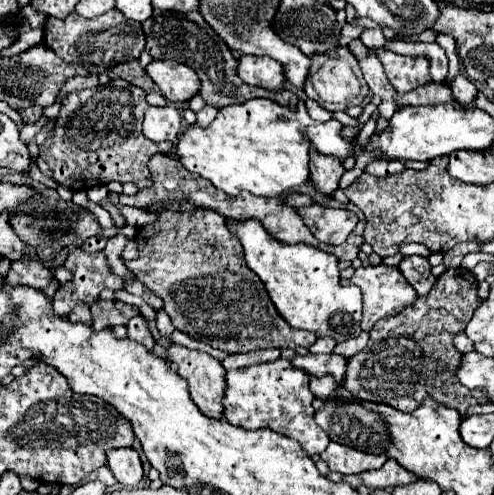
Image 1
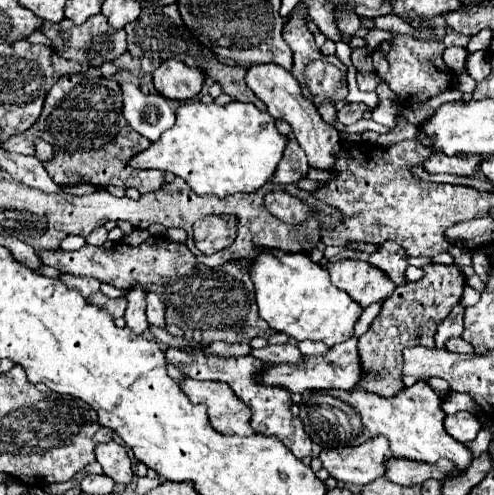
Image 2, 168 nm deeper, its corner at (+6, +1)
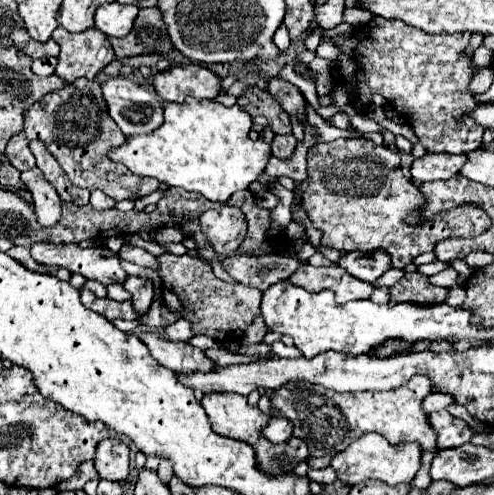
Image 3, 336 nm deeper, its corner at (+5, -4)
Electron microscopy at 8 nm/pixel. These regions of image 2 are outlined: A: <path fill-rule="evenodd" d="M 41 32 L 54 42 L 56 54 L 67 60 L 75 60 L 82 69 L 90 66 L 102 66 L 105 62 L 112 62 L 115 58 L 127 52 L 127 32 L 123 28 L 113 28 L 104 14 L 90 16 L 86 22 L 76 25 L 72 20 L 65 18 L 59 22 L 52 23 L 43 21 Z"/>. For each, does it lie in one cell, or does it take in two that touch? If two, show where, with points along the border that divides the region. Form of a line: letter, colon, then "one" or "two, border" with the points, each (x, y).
A: one

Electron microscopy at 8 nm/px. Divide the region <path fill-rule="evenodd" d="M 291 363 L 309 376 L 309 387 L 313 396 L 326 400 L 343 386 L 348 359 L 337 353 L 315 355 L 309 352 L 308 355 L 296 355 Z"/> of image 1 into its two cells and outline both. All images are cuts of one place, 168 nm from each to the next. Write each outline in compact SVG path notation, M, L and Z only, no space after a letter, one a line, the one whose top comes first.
M309 352L308 355L296 355L291 363L308 376L322 377L330 374L340 382L347 374L348 359L337 353L315 355Z
M324 375L322 377L309 376L310 392L313 396L320 398L320 400L328 399L328 396L332 395L334 391L337 391L339 387L343 386L343 380L337 382L337 379L333 378L333 375Z

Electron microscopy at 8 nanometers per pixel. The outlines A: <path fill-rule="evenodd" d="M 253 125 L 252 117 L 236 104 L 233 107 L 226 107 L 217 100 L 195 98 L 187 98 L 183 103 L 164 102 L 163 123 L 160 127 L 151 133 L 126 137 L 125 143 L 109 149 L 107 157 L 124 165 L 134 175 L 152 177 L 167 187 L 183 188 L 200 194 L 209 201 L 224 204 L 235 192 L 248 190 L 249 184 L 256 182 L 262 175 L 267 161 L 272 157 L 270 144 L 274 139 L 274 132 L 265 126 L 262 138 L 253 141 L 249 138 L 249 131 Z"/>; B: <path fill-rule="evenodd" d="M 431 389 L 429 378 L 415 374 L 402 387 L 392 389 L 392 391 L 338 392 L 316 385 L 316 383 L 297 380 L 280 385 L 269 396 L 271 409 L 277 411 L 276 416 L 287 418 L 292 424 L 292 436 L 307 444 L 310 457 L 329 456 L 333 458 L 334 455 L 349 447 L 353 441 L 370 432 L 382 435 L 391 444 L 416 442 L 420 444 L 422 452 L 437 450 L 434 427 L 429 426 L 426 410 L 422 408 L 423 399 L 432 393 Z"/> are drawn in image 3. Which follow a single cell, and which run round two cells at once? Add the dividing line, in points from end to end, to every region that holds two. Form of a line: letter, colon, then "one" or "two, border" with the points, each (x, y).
A: one
B: one

